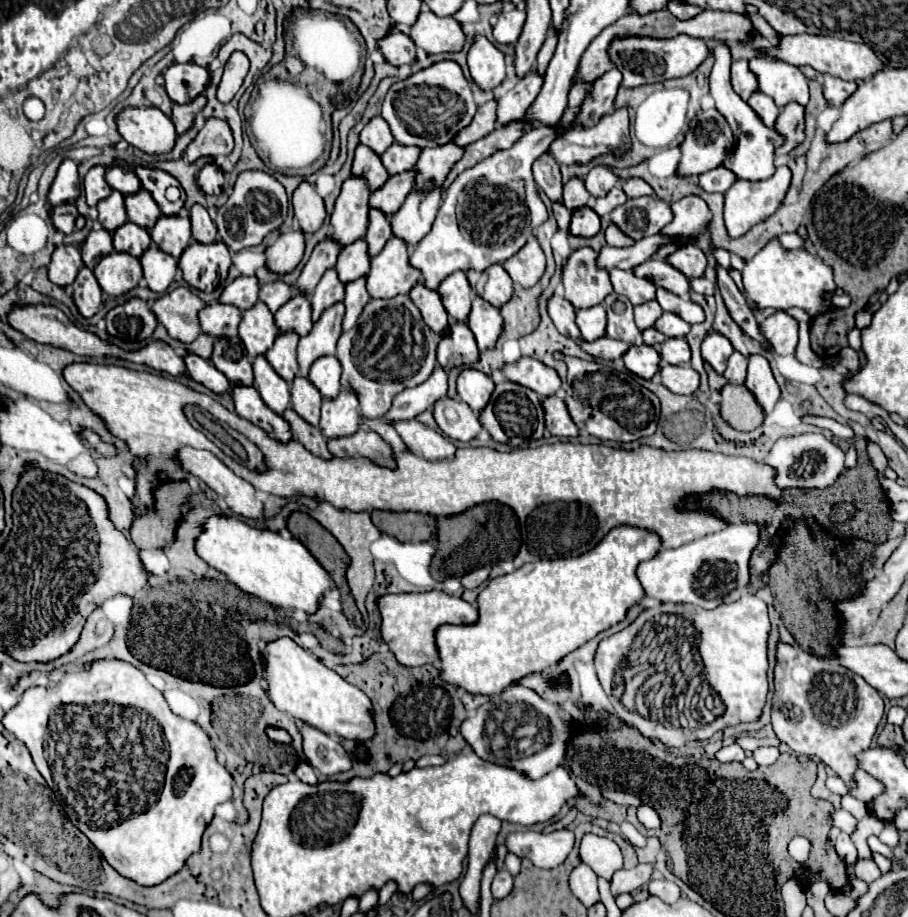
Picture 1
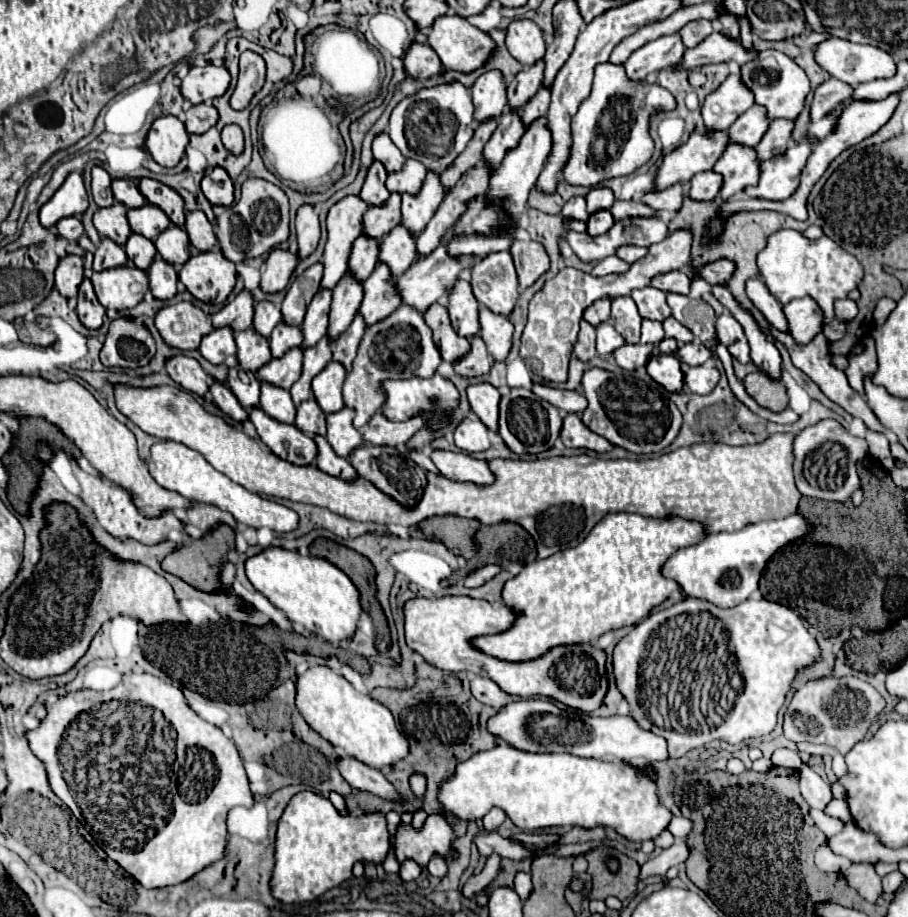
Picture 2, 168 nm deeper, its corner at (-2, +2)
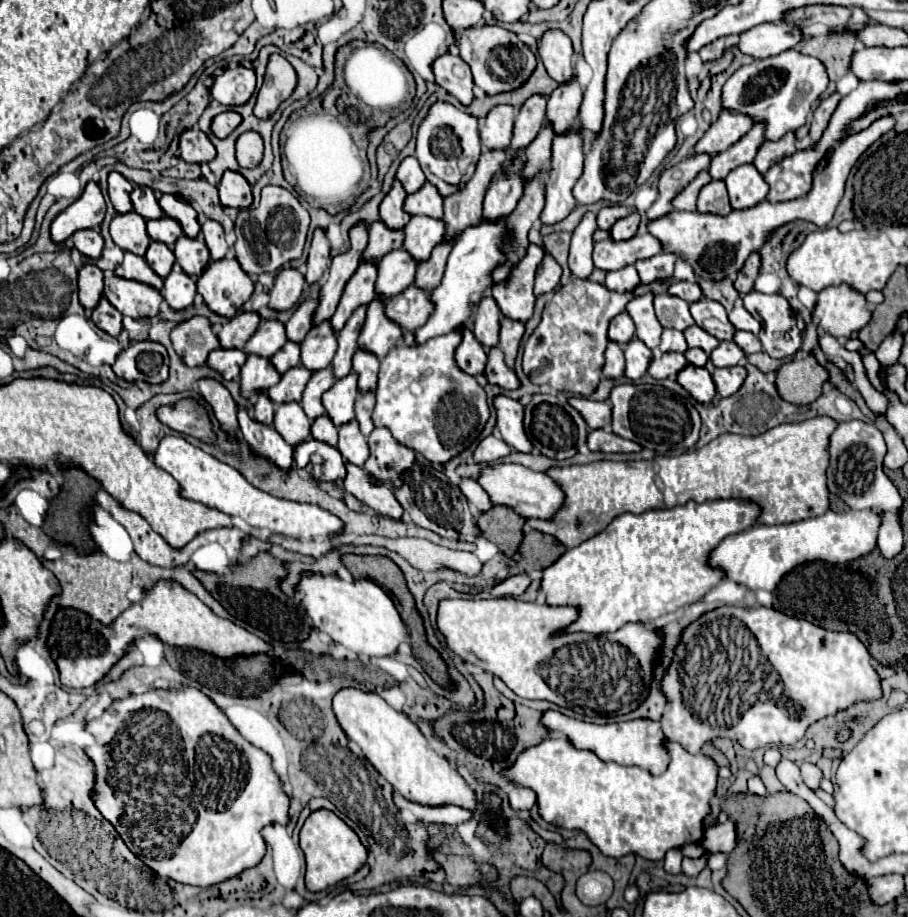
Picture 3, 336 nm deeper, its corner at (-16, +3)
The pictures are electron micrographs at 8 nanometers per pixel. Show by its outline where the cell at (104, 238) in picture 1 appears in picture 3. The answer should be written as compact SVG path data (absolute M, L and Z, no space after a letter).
M124 252L124 260L116 266L114 270L116 276L120 278L128 278L128 280L138 280L144 284L150 284L154 288L162 288L162 278L148 266L148 262L144 262L142 256L136 256L132 252Z

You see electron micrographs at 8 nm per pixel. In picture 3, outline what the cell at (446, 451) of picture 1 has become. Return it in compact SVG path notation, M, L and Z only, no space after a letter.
M488 464L480 470L476 482L486 490L492 504L508 506L526 518L552 518L552 512L560 508L560 500L564 498L560 488L552 484L552 478L548 478L542 472L524 468L520 464Z

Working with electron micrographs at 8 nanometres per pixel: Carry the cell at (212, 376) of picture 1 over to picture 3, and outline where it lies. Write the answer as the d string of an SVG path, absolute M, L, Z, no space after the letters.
M244 408L238 410L238 424L240 424L242 438L250 444L250 448L254 452L258 452L260 456L270 458L276 466L280 466L284 470L290 468L290 464L292 464L292 446L272 426L250 418Z

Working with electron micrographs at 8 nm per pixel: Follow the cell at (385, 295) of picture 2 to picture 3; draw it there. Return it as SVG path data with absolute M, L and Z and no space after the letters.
M376 296L368 304L366 322L358 338L358 346L364 350L370 350L378 358L384 358L396 346L396 340L400 340L402 336L402 328L386 316L384 308L386 308L386 302L380 296Z

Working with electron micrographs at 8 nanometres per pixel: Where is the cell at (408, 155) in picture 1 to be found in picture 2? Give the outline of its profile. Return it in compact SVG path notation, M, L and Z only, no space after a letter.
M406 159L406 165L402 171L388 175L386 187L390 193L418 193L422 189L422 181L426 177L426 167L420 161Z

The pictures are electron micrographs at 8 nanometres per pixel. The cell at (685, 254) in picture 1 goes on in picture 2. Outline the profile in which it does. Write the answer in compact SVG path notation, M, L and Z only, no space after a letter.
M726 259L714 261L700 269L700 277L710 285L724 285L732 277L732 273L734 273L734 261L726 261Z

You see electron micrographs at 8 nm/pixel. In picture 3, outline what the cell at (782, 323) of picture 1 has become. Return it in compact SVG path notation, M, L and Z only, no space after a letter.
M840 284L824 288L818 294L812 320L834 338L850 338L850 334L868 324L870 314L864 294L852 292L846 284Z

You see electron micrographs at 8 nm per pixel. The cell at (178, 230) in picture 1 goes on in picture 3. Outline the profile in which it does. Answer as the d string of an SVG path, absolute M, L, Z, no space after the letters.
M180 236L176 240L174 256L176 256L178 264L182 266L182 270L190 276L200 276L210 260L210 252L208 252L204 240L188 238L188 236Z

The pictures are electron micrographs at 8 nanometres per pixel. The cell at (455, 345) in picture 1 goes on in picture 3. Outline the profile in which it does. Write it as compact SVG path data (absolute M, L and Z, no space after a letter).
M498 346L490 348L490 352L488 352L488 362L486 362L486 368L484 368L484 376L490 384L498 384L506 390L514 390L514 388L520 386L514 370L504 364L504 354L500 352Z

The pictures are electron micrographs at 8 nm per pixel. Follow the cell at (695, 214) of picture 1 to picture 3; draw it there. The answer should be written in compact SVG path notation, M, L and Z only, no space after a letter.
M572 278L560 286L546 302L542 320L524 346L524 374L534 384L548 384L560 392L588 396L598 386L604 366L604 344L608 344L608 320L620 314L626 304L642 294L664 292L670 278L658 278L650 284L638 284L634 290L614 292L590 278Z

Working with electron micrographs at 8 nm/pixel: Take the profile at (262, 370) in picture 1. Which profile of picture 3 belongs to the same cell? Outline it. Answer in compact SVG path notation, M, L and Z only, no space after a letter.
M300 402L274 404L274 428L288 444L296 446L300 440L306 440L310 436L310 426L312 422L304 414Z

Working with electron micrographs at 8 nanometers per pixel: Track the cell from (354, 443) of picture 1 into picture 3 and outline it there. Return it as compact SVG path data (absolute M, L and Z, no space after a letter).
M414 462L414 466L402 474L402 484L394 488L394 496L418 526L428 528L444 538L458 540L462 528L466 528L466 526L470 526L472 538L476 538L476 534L478 534L478 530L474 526L474 514L470 514L468 500L462 496L460 488L458 486L454 488L452 482L448 480L448 476L434 470L430 464L422 466L422 464Z

